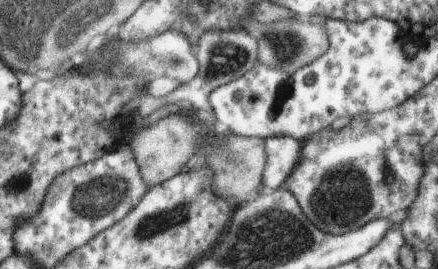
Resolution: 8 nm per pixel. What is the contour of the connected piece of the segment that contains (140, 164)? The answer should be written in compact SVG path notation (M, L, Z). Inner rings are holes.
M169 114L164 119L135 132L129 140L129 148L135 157L135 165L142 182L149 187L160 184L184 169L189 156L195 153L201 135L205 133L203 122L193 124L189 118Z

